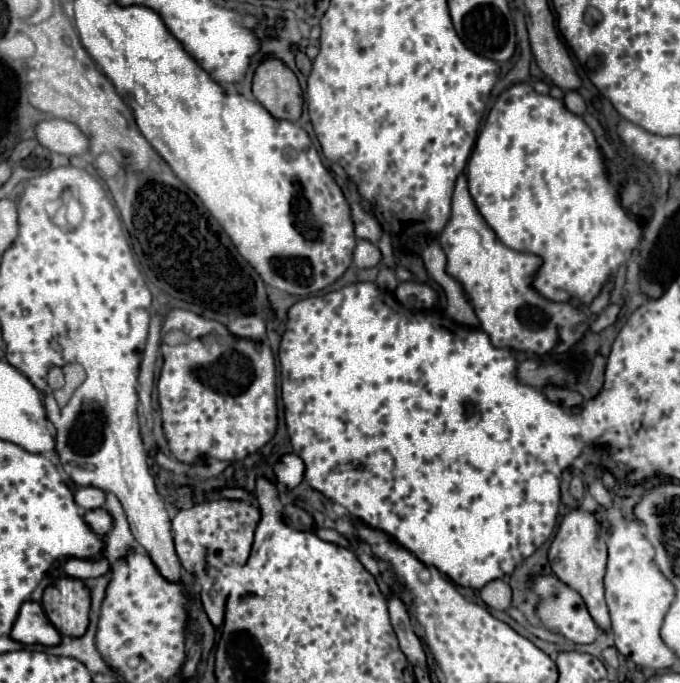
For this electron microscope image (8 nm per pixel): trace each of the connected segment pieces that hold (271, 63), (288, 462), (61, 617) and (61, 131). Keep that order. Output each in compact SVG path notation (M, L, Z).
M265 57L253 75L253 97L275 117L297 121L303 109L301 87L295 73L277 57Z
M289 453L289 455L283 455L275 463L273 471L275 471L275 477L277 477L279 483L283 483L287 487L297 487L301 483L301 479L303 479L305 465L295 453Z
M57 579L45 589L41 605L61 635L85 635L89 625L89 587L81 579Z
M63 119L41 121L35 129L37 141L53 153L75 157L85 155L89 151L89 139L81 133L81 129Z

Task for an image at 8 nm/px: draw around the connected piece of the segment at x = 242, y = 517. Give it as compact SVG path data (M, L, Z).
M231 499L195 503L187 509L179 509L171 521L177 557L181 561L181 567L201 587L199 597L201 597L201 603L203 603L203 609L205 609L209 621L218 627L215 628L218 639L221 637L219 627L223 627L223 621L225 621L227 595L231 593L235 583L245 583L245 563L247 563L249 553L251 555L253 541L255 541L255 529L261 519L259 501L251 504L249 505L245 501L231 501Z

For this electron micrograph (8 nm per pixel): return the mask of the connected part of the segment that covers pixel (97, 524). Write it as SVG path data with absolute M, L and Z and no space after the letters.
M93 509L93 511L87 511L85 513L85 521L87 525L97 533L97 535L105 535L111 531L113 527L113 517L107 509Z

